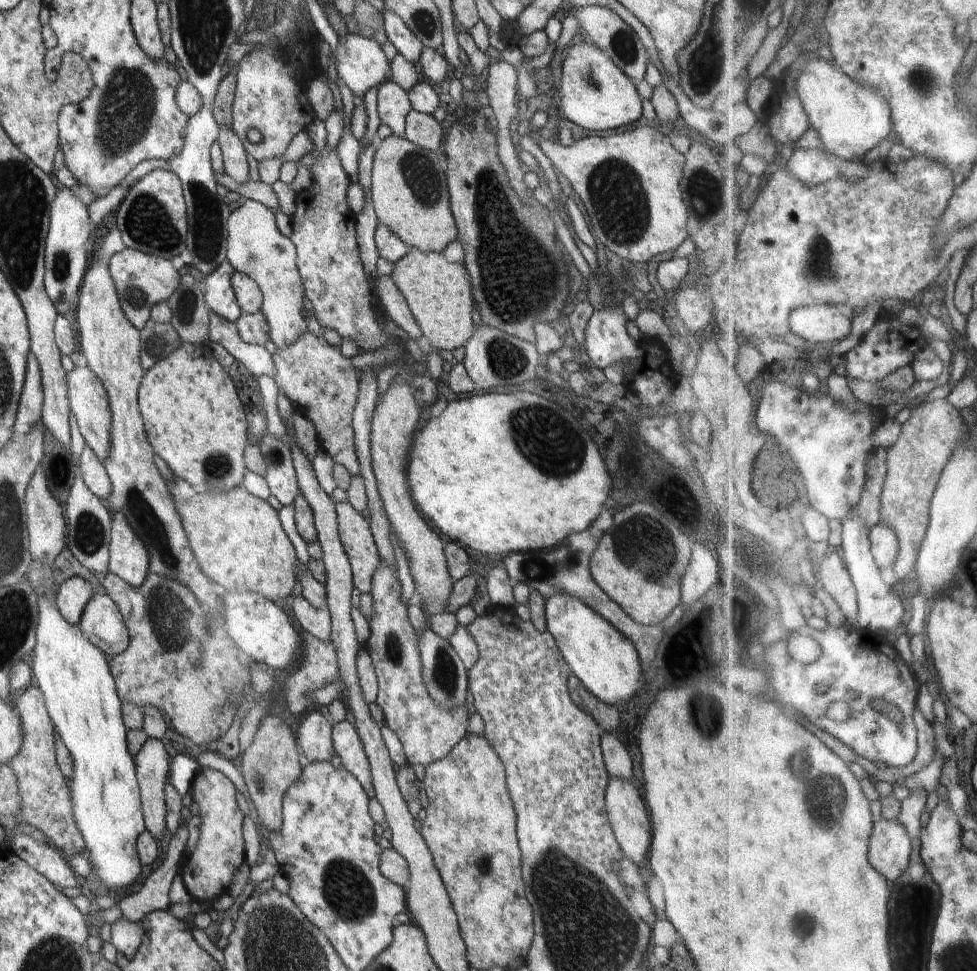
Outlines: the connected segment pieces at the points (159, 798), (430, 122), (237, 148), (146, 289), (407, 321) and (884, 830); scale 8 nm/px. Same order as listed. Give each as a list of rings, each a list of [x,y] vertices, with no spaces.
[[[147,737],[133,760],[140,788],[145,830],[156,839],[162,838],[167,831],[164,786],[170,771],[164,744],[159,739]]]
[[[410,110],[403,138],[421,148],[436,152],[443,146],[444,130],[434,116]]]
[[[222,124],[219,127],[217,142],[221,147],[226,175],[230,176],[238,184],[250,182],[247,153],[242,140],[240,140],[240,136],[234,132],[234,128]]]
[[[127,247],[112,256],[109,274],[114,282],[124,316],[138,331],[142,331],[149,322],[152,306],[169,300],[178,287],[181,276],[172,265],[171,260],[157,258],[152,254],[145,254]]]
[[[378,276],[373,281],[384,315],[391,318],[414,341],[423,336],[391,276]]]
[[[882,818],[874,824],[870,860],[890,881],[899,880],[914,858],[910,830],[901,821]]]

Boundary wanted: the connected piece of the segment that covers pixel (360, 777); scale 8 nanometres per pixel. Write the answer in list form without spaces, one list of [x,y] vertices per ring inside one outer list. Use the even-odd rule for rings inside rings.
[[[348,721],[338,722],[333,725],[332,739],[334,751],[342,761],[341,766],[360,782],[369,799],[375,799],[369,762],[357,730]]]

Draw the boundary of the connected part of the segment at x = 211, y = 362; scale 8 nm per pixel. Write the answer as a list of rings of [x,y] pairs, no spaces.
[[[183,343],[178,350],[146,370],[139,386],[138,405],[147,440],[154,453],[194,491],[227,492],[242,487],[247,472],[244,450],[248,440],[244,408],[228,370],[220,365],[206,344]]]

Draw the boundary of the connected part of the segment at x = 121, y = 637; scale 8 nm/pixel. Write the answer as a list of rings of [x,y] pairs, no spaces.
[[[107,595],[90,598],[79,628],[85,640],[106,656],[114,657],[128,649],[130,638],[122,614]]]

